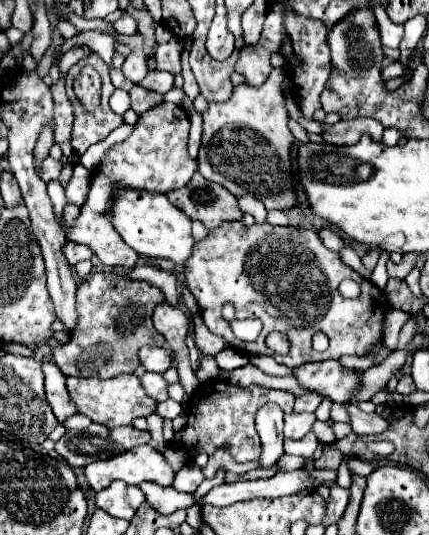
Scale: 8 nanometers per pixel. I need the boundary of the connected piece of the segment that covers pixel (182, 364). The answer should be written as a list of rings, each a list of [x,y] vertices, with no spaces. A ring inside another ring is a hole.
[[[161,303],[153,313],[153,323],[155,323],[155,329],[165,337],[167,347],[173,351],[173,361],[175,361],[175,367],[177,367],[179,379],[181,379],[179,383],[185,389],[195,389],[199,381],[193,373],[191,361],[189,361],[189,349],[185,345],[189,317],[181,309]]]

